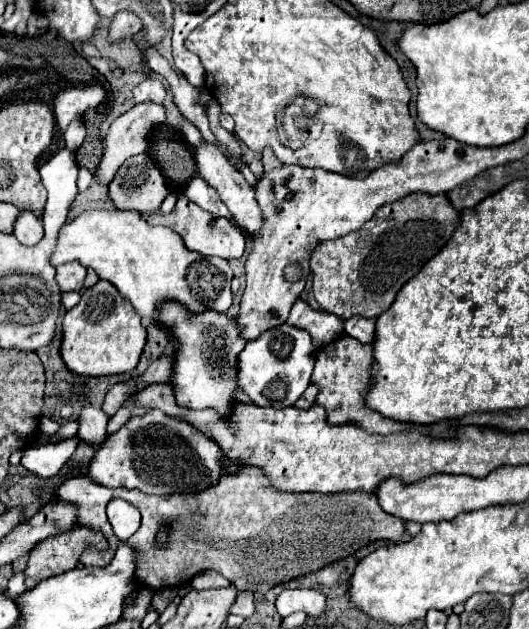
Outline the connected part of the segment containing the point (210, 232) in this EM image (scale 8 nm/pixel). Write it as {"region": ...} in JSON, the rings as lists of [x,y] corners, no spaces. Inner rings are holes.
{"region":[[[184,195],[178,197],[176,209],[170,215],[152,213],[152,215],[146,217],[146,223],[148,225],[164,225],[164,227],[176,231],[182,237],[184,247],[188,247],[190,251],[196,251],[196,253],[200,253],[204,257],[216,255],[216,257],[224,257],[224,259],[236,259],[236,257],[242,257],[242,253],[244,253],[246,239],[244,239],[244,235],[240,231],[236,231],[236,227],[232,227],[232,223],[228,219],[214,217],[214,215],[202,211],[196,203],[192,203]]]}

